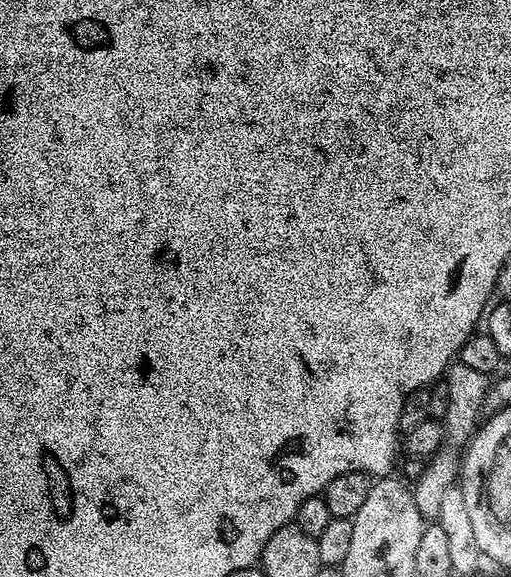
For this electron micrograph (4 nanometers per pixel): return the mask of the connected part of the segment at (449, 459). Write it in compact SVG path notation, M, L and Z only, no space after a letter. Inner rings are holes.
M457 360L445 371L443 385L447 388L447 408L443 415L445 441L424 463L425 471L418 476L417 483L412 483L411 486L415 504L422 518L426 520L436 519L444 493L458 481L463 451L468 447L469 439L476 434L478 425L482 421L485 397L491 382L483 372L475 372L475 368L467 368L467 364Z

